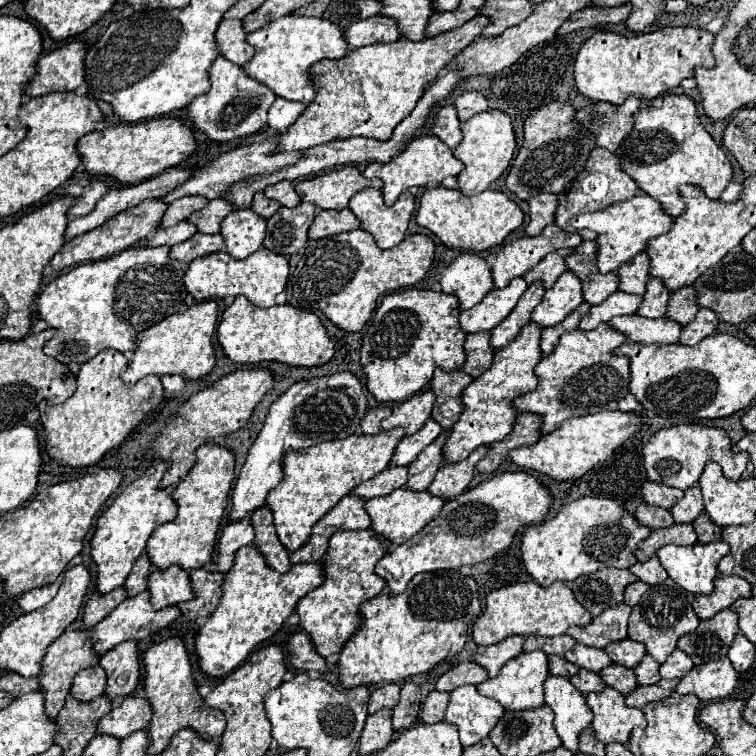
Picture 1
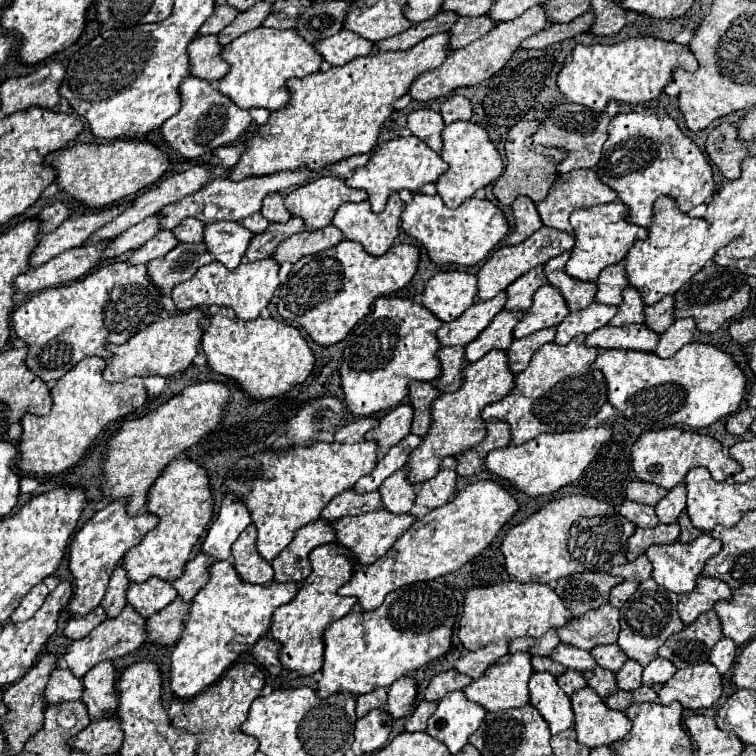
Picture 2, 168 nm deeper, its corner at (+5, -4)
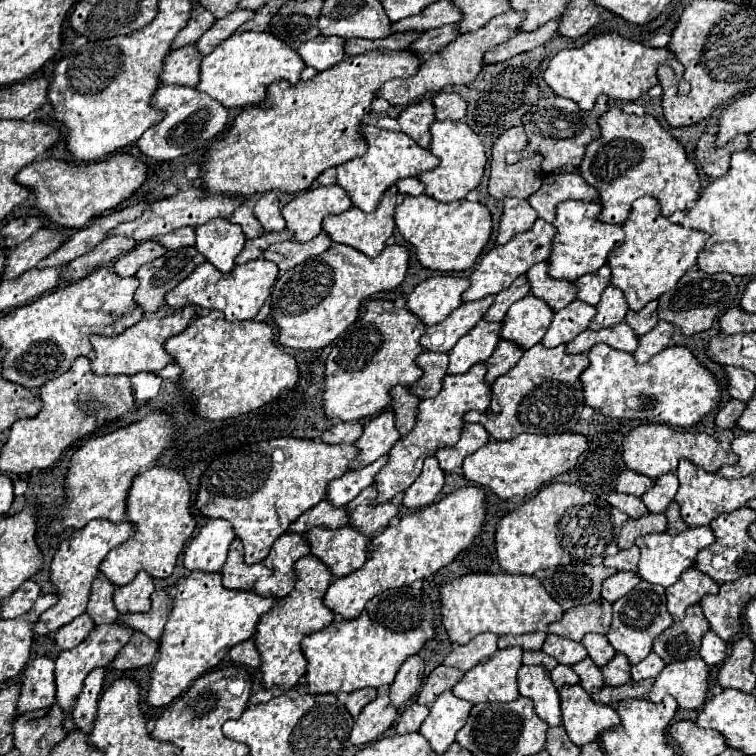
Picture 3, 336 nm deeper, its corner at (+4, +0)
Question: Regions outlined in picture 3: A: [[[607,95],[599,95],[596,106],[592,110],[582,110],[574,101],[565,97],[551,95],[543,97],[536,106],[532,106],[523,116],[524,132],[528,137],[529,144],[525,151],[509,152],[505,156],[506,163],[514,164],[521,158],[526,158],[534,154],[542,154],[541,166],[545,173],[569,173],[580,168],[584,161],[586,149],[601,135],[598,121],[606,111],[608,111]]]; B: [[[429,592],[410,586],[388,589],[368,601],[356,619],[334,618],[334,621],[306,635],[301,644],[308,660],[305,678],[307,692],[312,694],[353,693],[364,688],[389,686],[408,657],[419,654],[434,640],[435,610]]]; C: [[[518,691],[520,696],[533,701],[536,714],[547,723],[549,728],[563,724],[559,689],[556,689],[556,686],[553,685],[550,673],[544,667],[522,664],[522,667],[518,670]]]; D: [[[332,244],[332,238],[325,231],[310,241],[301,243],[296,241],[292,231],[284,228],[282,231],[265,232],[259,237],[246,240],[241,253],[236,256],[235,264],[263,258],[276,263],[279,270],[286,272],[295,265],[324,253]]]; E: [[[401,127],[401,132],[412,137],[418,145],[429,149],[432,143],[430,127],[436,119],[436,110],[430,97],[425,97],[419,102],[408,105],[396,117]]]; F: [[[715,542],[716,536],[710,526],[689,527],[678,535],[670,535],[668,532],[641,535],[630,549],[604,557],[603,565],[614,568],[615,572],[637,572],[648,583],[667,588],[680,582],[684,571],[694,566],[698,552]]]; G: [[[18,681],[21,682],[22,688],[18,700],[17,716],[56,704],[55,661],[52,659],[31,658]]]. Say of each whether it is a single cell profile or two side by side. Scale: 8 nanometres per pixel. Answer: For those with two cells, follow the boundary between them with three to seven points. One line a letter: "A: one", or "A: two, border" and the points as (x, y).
A: one
B: one
C: one
D: two, border (293, 238), (274, 242), (262, 254), (263, 257)
E: one
F: two, border (634, 544), (638, 547), (640, 553), (637, 572)
G: one

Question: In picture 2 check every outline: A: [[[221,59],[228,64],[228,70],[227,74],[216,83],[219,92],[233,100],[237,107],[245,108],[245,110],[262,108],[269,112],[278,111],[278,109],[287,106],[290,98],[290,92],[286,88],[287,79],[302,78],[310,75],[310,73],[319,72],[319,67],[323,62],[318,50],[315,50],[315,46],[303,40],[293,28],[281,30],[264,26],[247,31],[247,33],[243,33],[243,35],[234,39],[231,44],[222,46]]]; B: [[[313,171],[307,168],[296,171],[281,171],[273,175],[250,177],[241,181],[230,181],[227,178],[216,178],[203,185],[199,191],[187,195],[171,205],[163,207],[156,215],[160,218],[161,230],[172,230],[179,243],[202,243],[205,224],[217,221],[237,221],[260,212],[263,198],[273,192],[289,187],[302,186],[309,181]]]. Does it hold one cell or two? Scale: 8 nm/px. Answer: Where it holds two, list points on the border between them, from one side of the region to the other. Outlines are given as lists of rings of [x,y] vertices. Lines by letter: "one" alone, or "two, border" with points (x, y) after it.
A: one
B: two, border (204, 224), (198, 218), (186, 216), (172, 230)

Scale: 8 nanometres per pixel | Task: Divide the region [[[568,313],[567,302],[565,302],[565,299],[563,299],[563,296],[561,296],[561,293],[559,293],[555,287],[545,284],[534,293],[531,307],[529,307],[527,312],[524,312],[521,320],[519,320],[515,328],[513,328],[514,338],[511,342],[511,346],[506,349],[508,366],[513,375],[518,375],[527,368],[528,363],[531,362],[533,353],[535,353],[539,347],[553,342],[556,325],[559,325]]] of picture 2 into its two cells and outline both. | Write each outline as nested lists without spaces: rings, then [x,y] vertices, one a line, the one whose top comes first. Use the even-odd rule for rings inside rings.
[[[545,284],[534,293],[531,307],[513,328],[513,337],[521,339],[542,329],[556,328],[568,313],[567,302],[561,293]]]
[[[550,327],[537,331],[535,334],[527,335],[521,339],[513,338],[511,346],[507,348],[507,360],[513,375],[518,375],[527,368],[531,362],[533,353],[542,345],[553,342],[556,328]]]

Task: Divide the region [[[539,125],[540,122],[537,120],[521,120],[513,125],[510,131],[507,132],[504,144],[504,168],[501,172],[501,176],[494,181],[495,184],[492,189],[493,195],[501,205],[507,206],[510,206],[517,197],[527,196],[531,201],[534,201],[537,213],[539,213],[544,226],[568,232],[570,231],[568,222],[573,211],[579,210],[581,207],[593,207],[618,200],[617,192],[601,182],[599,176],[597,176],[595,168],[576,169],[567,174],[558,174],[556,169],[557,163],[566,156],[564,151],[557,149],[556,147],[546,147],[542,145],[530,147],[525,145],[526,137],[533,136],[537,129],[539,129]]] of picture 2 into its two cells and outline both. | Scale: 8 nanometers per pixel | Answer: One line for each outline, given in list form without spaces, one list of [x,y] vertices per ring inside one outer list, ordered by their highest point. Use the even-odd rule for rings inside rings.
[[[521,120],[513,125],[505,138],[505,162],[504,168],[493,185],[493,195],[501,205],[510,206],[519,196],[527,196],[534,203],[543,201],[558,178],[557,163],[566,156],[564,151],[556,147],[542,145],[526,146],[527,136],[533,136],[539,129],[540,122],[537,120]]]
[[[595,168],[576,169],[567,174],[558,174],[558,178],[551,185],[547,197],[543,201],[535,203],[535,207],[544,226],[568,232],[570,231],[568,222],[573,211],[579,210],[581,207],[593,207],[611,203],[615,200],[618,200],[617,192],[601,182]]]

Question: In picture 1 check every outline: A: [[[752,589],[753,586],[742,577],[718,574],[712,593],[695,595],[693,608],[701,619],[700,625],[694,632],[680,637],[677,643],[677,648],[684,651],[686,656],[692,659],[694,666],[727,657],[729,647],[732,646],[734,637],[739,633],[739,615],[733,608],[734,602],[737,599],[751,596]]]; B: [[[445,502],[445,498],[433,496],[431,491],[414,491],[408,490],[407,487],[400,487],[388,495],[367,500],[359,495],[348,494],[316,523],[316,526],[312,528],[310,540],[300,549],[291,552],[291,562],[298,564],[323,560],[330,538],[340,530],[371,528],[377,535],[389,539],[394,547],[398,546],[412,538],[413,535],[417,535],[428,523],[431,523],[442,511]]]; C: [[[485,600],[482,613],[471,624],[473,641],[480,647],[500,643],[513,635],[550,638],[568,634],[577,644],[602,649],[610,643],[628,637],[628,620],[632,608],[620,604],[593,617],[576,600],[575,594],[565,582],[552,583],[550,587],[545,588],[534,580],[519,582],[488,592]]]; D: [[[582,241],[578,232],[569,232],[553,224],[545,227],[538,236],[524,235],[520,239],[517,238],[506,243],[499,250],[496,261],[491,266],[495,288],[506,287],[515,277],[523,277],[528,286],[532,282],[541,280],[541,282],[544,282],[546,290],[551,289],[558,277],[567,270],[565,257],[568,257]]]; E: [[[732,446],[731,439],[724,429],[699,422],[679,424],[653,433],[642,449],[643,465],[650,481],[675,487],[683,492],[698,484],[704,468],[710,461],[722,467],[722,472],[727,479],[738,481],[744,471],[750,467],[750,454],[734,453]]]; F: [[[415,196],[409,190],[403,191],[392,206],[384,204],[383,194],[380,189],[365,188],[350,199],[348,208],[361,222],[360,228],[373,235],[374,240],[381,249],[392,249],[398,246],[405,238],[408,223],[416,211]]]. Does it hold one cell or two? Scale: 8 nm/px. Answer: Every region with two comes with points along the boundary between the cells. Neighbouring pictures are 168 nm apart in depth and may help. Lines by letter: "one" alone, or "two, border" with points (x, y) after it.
A: two, border (732, 608), (724, 608), (709, 618), (701, 620)
B: two, border (367, 500), (364, 503), (364, 509), (370, 517), (371, 527)
C: two, border (593, 617), (584, 625), (570, 626), (566, 631), (567, 633)
D: two, border (571, 251), (564, 248), (552, 250), (522, 276)
E: one
F: one

